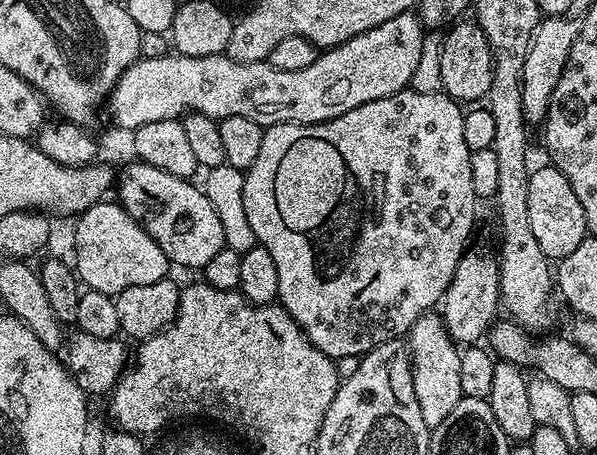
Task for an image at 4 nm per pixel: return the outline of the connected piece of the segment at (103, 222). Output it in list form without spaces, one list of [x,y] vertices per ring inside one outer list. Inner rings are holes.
[[[117,202],[93,203],[87,211],[77,216],[75,223],[78,224],[74,227],[72,266],[77,278],[89,290],[117,297],[124,289],[132,289],[132,285],[152,285],[152,281],[167,278],[169,271],[166,270],[171,270],[172,264],[167,259],[164,249],[160,249],[160,245],[156,245],[156,241],[152,241],[152,237],[145,231],[141,223],[132,218]]]

